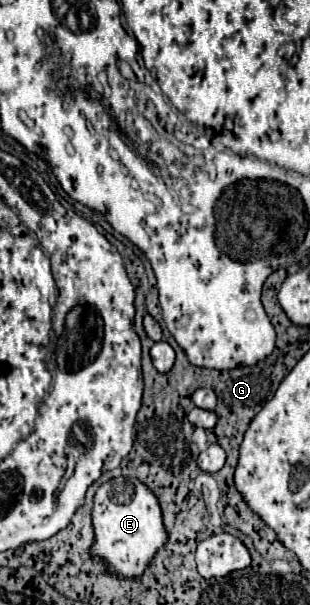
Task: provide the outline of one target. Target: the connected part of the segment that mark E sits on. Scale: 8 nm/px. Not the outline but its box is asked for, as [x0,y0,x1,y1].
[91,476,167,578]

